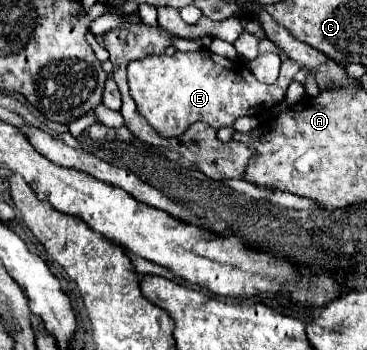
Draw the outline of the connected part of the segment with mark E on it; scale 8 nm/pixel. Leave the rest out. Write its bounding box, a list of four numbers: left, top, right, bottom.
[127,49,301,137]

